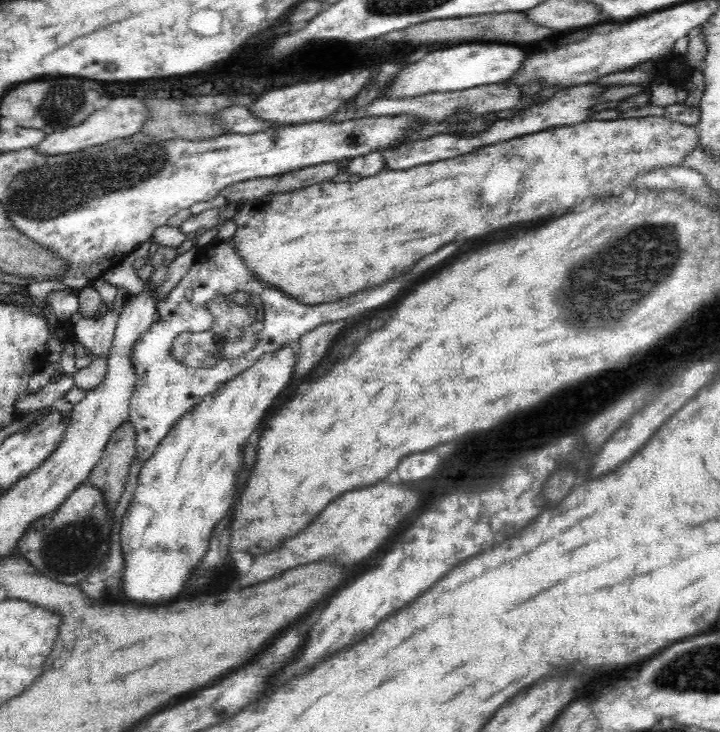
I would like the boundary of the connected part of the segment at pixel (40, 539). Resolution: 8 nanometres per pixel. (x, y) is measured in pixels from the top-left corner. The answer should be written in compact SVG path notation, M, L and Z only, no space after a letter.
M78 486L53 513L36 520L26 531L26 535L16 544L16 551L23 552L42 576L65 585L82 584L108 554L111 531L107 510L101 492L94 486Z

